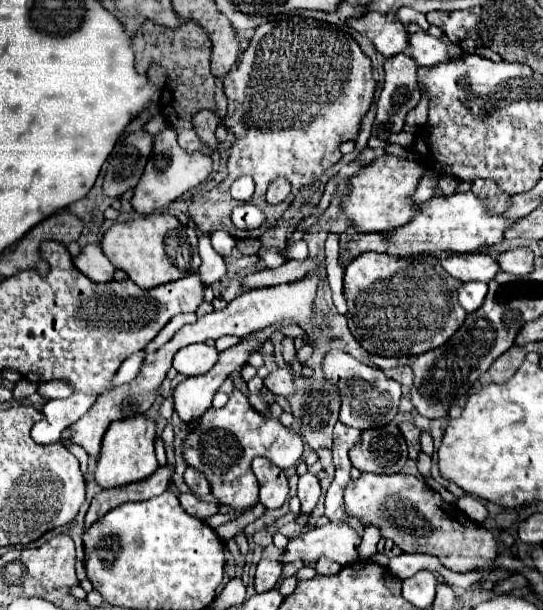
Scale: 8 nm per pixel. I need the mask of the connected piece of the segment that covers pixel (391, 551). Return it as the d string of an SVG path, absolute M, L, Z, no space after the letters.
M381 538L377 546L378 553L384 553L389 558L398 556L402 553L402 550L394 544L390 539Z

